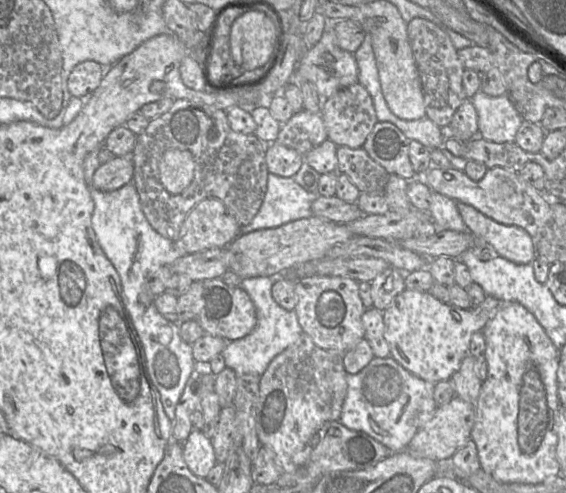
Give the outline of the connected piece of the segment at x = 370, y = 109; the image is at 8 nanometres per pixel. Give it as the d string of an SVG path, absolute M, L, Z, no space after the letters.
M359 83L339 89L331 97L324 99L321 114L328 139L338 147L352 149L363 148L368 135L378 122L372 98Z

